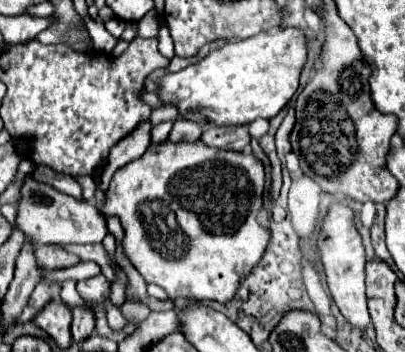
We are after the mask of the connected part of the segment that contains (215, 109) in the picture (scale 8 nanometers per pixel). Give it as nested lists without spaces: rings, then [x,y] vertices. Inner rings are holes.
[[[288,27],[288,29],[278,29],[270,33],[258,33],[250,39],[244,41],[234,41],[226,43],[224,47],[218,47],[208,53],[202,61],[178,71],[178,73],[166,73],[158,85],[158,95],[162,97],[164,103],[176,103],[180,113],[198,111],[202,113],[210,123],[216,125],[248,125],[258,117],[270,119],[278,115],[280,109],[292,99],[300,85],[300,73],[308,61],[308,43],[306,35],[302,29]]]

